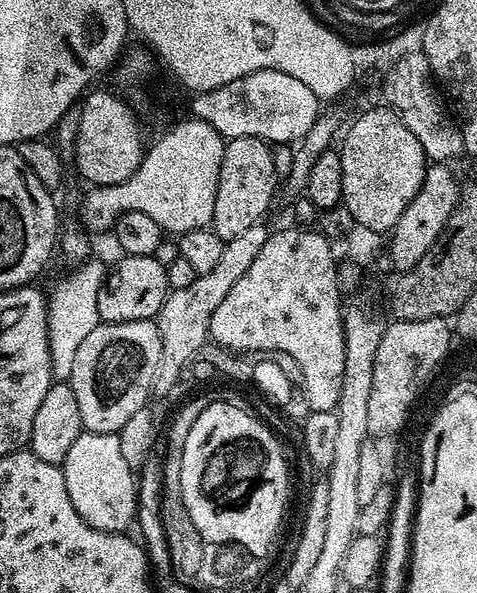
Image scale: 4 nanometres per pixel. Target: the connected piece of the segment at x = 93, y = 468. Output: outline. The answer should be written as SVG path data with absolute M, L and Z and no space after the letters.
M82 431L72 442L72 450L68 450L68 458L61 464L64 482L68 486L68 498L72 498L72 506L76 506L76 514L101 532L125 533L129 524L133 525L138 510L138 485L136 472L128 466L124 453L120 450L120 438L113 432Z

